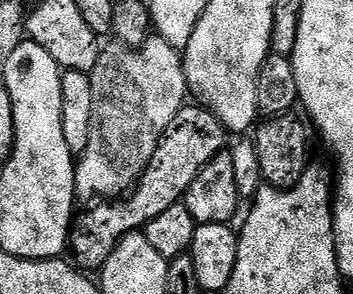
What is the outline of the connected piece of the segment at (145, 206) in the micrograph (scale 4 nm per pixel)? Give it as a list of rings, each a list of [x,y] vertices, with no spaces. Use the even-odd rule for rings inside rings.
[[[196,103],[180,109],[174,123],[170,123],[170,127],[164,132],[164,139],[158,143],[148,169],[142,174],[135,188],[131,190],[132,201],[116,199],[111,203],[93,204],[89,208],[93,209],[81,221],[79,218],[75,222],[70,236],[70,249],[71,252],[76,252],[77,259],[75,260],[85,270],[103,269],[104,264],[115,251],[116,244],[125,235],[143,230],[151,221],[158,219],[162,211],[181,204],[185,200],[194,179],[198,179],[200,172],[219,153],[225,152],[224,137],[226,138],[224,125],[207,109]]]

